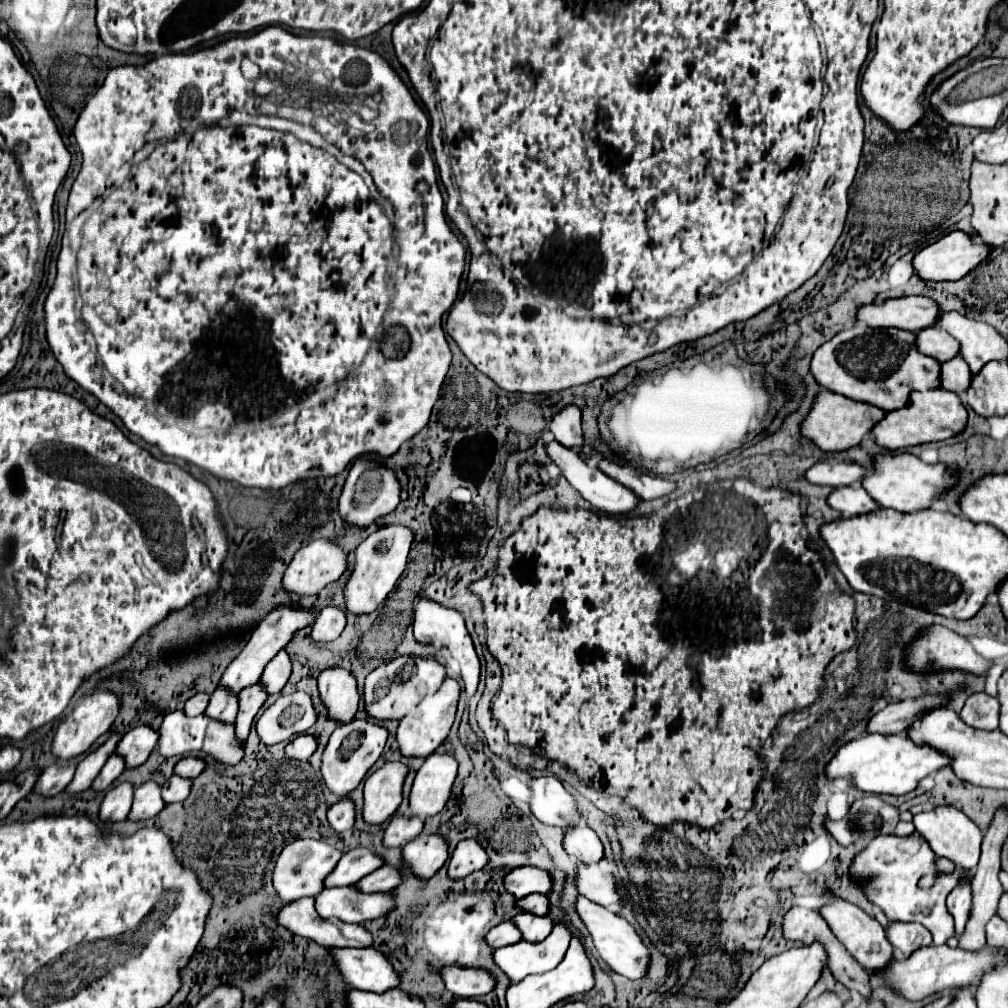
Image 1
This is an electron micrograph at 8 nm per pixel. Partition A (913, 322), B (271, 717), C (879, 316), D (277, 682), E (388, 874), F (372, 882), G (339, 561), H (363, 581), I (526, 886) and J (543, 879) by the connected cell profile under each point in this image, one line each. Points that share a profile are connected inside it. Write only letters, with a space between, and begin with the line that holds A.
A C
B
D
E F
G
H
I J

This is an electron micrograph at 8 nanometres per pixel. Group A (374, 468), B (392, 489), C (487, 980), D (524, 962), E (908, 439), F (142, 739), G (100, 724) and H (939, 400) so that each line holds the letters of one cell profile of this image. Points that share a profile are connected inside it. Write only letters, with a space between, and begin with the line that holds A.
A B
C
D
E H
F
G

